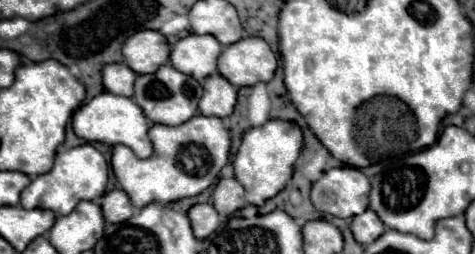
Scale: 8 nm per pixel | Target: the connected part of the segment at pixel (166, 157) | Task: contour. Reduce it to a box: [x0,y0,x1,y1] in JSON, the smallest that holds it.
[112,115,230,209]

